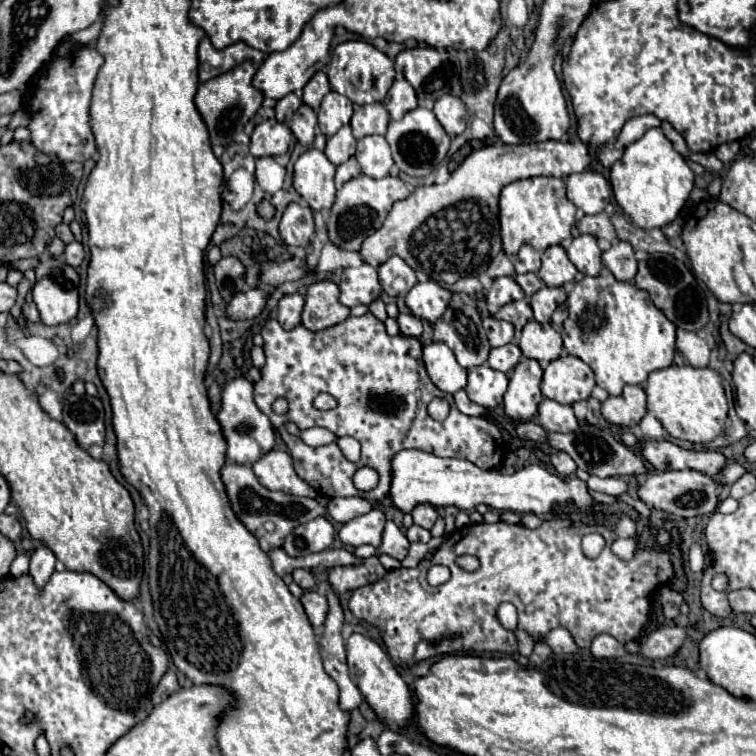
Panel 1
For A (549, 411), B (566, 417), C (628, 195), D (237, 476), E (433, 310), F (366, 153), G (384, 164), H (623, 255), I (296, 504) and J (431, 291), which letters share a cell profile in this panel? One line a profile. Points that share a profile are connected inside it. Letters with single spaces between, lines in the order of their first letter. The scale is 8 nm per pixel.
A B
C
D I
E J
F G
H

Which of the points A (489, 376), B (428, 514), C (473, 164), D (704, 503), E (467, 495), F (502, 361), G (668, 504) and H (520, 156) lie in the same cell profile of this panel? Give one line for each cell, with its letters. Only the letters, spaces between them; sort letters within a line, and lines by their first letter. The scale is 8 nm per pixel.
A
B
C H
D G
E
F

